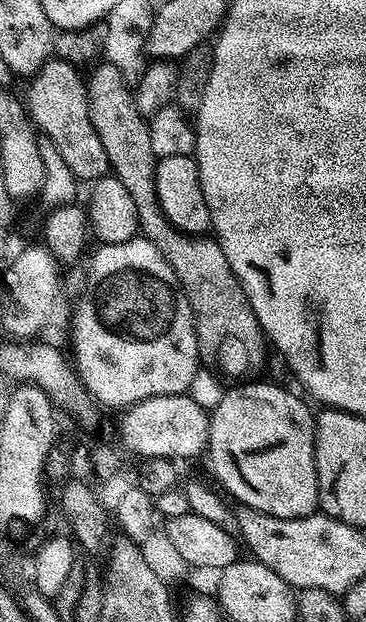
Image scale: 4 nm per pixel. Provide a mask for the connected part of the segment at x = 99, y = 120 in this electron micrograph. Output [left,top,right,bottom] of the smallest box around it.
[86,62,268,381]

